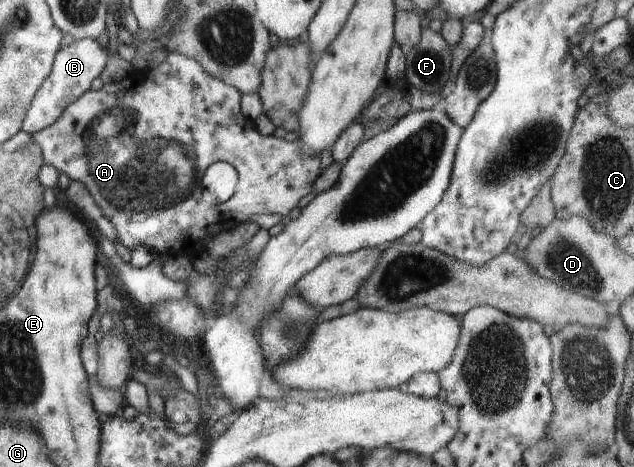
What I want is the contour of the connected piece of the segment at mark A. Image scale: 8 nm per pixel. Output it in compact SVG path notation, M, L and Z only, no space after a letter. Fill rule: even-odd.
M171 53L168 58L159 66L149 70L133 70L119 82L104 84L99 90L87 90L76 102L69 104L63 115L55 120L51 126L34 133L33 141L40 149L43 163L53 166L59 173L66 174L71 181L81 182L91 194L96 206L102 211L104 218L107 218L116 231L119 241L128 249L134 250L139 246L147 246L147 250L154 252L163 258L174 255L195 254L199 246L205 245L213 234L223 231L235 230L238 226L243 226L248 216L267 213L283 216L288 219L289 213L298 206L301 199L314 190L314 183L321 174L321 162L319 157L303 157L298 152L298 142L287 142L275 136L262 136L256 128L254 120L243 115L240 110L242 95L230 85L211 77L207 72L191 58L178 53ZM215 162L231 164L238 173L238 188L233 198L228 202L210 205L203 197L203 176L207 168Z

